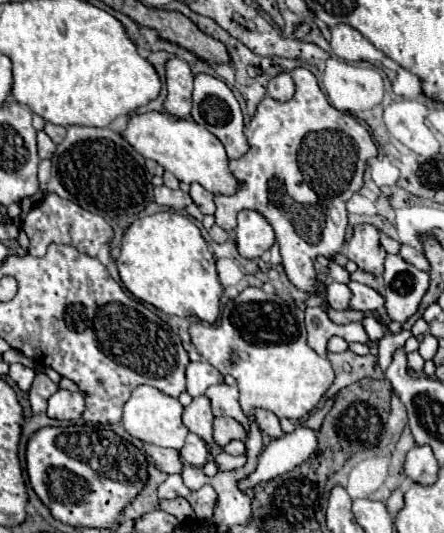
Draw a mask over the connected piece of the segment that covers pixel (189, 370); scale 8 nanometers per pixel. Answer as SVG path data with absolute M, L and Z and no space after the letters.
M198 361L198 363L188 363L186 367L186 391L192 397L200 397L206 393L210 385L222 383L222 375L208 363L208 361Z

